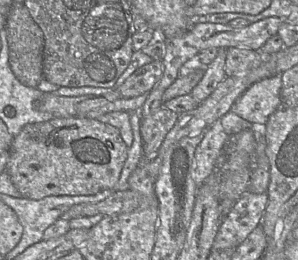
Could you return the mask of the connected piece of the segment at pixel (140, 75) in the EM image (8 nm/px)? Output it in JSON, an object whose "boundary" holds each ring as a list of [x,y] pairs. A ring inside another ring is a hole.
{"boundary":[[[152,61],[138,68],[126,81],[116,87],[120,97],[124,99],[134,98],[144,93],[149,93],[160,81],[164,65],[162,61]]]}

